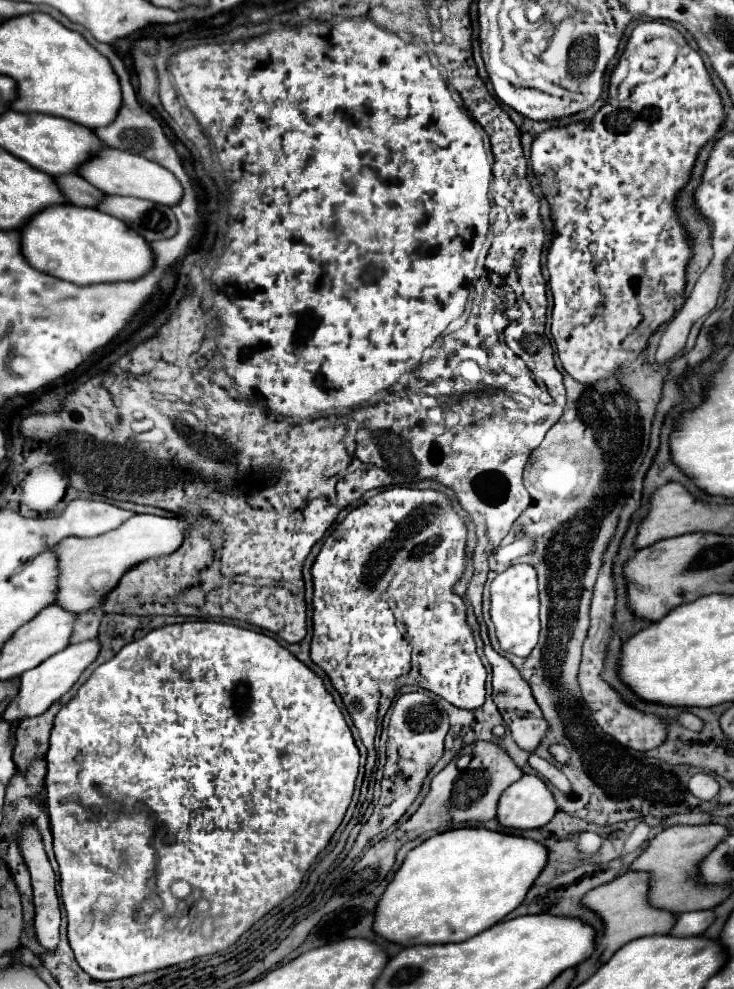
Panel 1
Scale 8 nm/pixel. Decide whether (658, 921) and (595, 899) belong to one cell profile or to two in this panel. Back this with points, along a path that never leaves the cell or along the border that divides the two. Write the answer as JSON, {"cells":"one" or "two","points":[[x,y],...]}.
{"cells":"one","points":[[626,911]]}

